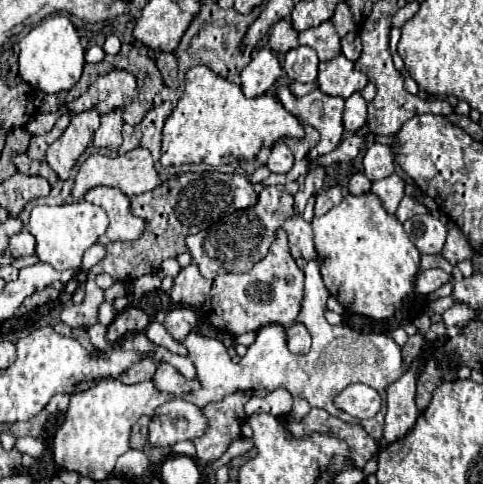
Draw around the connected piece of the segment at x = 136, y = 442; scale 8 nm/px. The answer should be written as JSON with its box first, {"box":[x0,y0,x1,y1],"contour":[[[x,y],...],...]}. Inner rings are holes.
{"box":[131,416,149,450],"contour":[[[143,416],[143,418],[139,418],[139,422],[135,422],[131,448],[143,450],[147,446],[147,426],[149,426],[149,416]]]}

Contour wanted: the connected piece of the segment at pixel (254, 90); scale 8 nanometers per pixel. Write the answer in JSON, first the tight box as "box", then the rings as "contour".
{"box":[241,48,281,98],"contour":[[[261,48],[253,54],[249,66],[241,72],[243,94],[247,94],[247,98],[265,94],[269,88],[275,86],[279,76],[281,76],[281,64],[277,56],[269,48]]]}

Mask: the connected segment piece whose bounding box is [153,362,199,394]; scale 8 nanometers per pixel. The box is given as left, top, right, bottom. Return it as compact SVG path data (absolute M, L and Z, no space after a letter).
M159 364L157 372L153 376L153 382L159 390L163 392L173 392L173 394L181 394L181 392L191 392L199 388L197 380L187 380L177 368L173 368L171 364Z

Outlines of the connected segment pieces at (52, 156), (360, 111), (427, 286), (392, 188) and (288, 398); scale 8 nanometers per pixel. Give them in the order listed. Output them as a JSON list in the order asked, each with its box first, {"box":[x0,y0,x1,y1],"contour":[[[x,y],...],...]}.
[{"box":[47,110,99,180],"contour":[[[95,110],[75,114],[71,116],[71,124],[63,132],[63,136],[49,146],[47,164],[53,168],[59,180],[69,178],[77,158],[85,152],[85,148],[93,140],[97,128],[99,128],[99,114]]]},{"box":[343,92,367,132],"contour":[[[355,92],[345,102],[343,126],[349,132],[357,132],[365,124],[365,120],[367,120],[367,102],[363,100],[363,96],[359,92]]]},{"box":[415,268,451,296],"contour":[[[431,268],[431,270],[419,272],[417,282],[415,282],[415,288],[417,288],[417,292],[421,292],[421,294],[427,296],[427,294],[435,292],[439,286],[447,284],[449,280],[451,280],[449,274],[445,274],[445,272],[439,270],[439,268]]]},{"box":[371,174,405,214],"contour":[[[393,174],[391,178],[373,182],[371,192],[377,194],[381,198],[385,210],[391,210],[391,214],[393,214],[401,202],[401,198],[405,196],[405,182],[397,174]]]},{"box":[245,388,293,416],"contour":[[[279,388],[269,392],[267,396],[253,396],[247,404],[245,404],[245,412],[251,416],[255,412],[267,412],[273,416],[287,416],[291,412],[293,406],[293,396]]]}]

